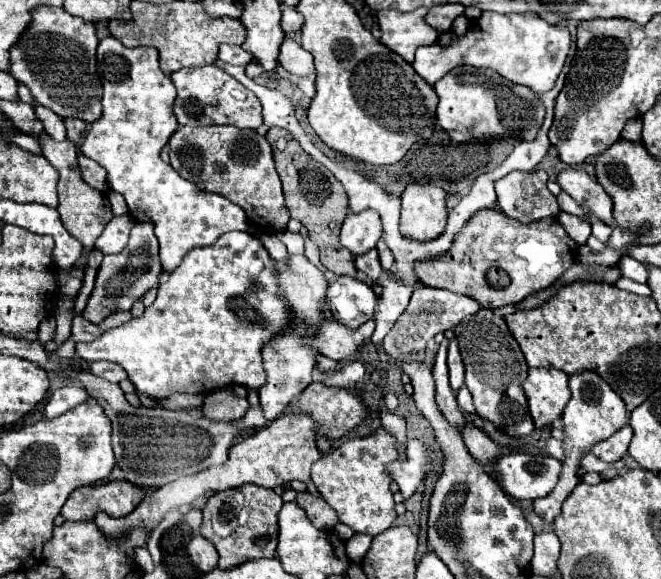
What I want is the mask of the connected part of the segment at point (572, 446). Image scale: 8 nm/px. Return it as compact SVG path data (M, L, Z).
M579 371L569 375L569 387L571 387L571 401L567 403L563 411L563 433L565 439L563 449L565 449L565 459L561 461L561 473L559 473L559 483L553 487L553 491L547 497L539 497L533 501L535 513L545 521L551 523L559 513L563 501L569 497L569 493L575 489L579 483L579 469L581 469L581 457L591 451L593 445L599 441L605 441L611 437L617 429L621 429L627 423L627 411L623 399L607 385L607 381L595 373L595 371Z

